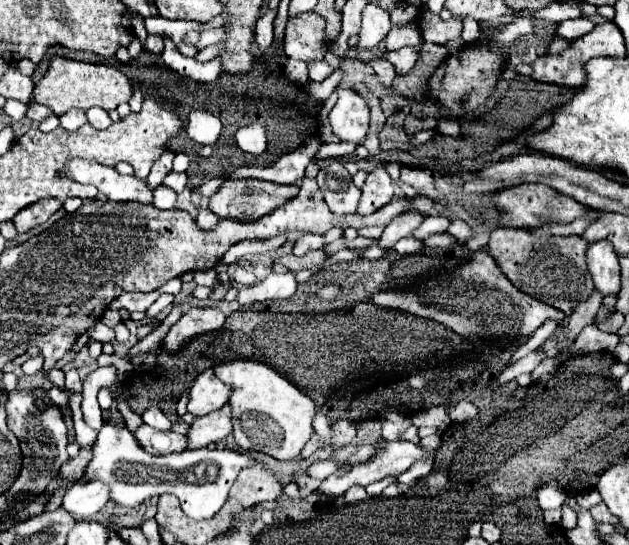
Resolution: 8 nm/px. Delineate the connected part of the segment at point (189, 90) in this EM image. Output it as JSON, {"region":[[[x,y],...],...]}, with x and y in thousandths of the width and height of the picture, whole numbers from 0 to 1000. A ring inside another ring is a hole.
{"region":[[[234,90],[224,94],[224,101],[218,108],[208,108],[205,116],[192,116],[186,105],[161,105],[151,97],[129,97],[129,112],[148,112],[148,116],[167,116],[167,119],[180,119],[189,130],[199,130],[199,138],[205,138],[215,152],[227,152],[231,163],[237,156],[250,156],[250,163],[266,174],[269,182],[275,182],[281,193],[294,196],[288,204],[288,218],[291,226],[297,226],[297,211],[304,204],[332,204],[339,211],[345,211],[355,226],[355,240],[348,259],[339,266],[339,284],[335,288],[320,288],[316,270],[310,259],[304,259],[297,248],[281,248],[281,255],[269,259],[269,270],[275,281],[294,281],[300,288],[307,288],[310,295],[304,299],[304,306],[297,310],[300,321],[300,343],[316,339],[320,325],[364,325],[380,303],[434,303],[444,288],[456,284],[459,277],[469,277],[482,266],[482,259],[488,251],[504,251],[507,248],[507,204],[510,193],[501,196],[488,196],[488,167],[482,156],[472,156],[466,149],[459,149],[450,134],[450,123],[440,116],[418,116],[418,112],[405,112],[399,130],[393,130],[393,138],[351,138],[351,152],[310,152],[300,141],[288,141],[281,130],[269,127],[256,101],[237,97]],[[399,226],[412,226],[421,233],[424,240],[424,273],[415,284],[396,284],[390,277],[383,277],[374,266],[374,244],[380,233],[393,233]]]}

